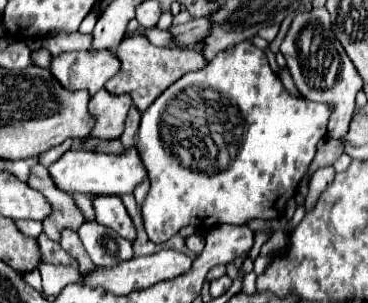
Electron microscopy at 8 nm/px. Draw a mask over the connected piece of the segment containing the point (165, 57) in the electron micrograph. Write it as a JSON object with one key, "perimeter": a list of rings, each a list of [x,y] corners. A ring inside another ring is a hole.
{"perimeter":[[[135,33],[131,37],[125,37],[119,47],[113,47],[111,53],[119,59],[121,69],[113,79],[107,81],[107,91],[111,95],[129,95],[133,105],[143,113],[155,99],[157,95],[163,93],[169,85],[173,85],[179,77],[183,77],[189,71],[203,69],[207,61],[203,59],[201,53],[195,49],[171,49],[171,47],[155,47],[151,45],[141,33]]]}

